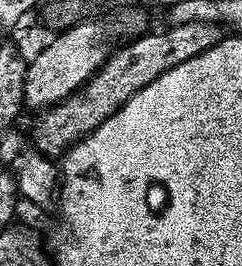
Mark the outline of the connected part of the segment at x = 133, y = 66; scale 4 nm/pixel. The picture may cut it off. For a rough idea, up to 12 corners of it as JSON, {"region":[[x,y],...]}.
{"region":[[211,22],[142,34],[44,108],[30,142],[64,152],[175,65],[225,37]]}

